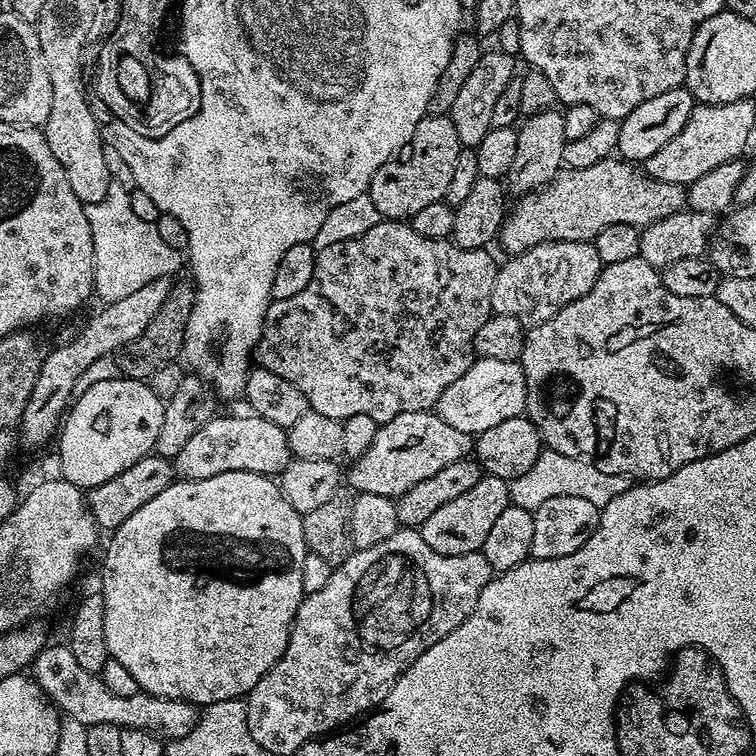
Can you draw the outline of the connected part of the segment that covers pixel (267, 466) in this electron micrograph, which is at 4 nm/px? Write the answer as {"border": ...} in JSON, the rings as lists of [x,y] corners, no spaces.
{"border":[[[217,414],[202,426],[178,450],[174,457],[174,472],[181,480],[201,480],[214,478],[214,474],[227,472],[257,472],[263,476],[279,477],[289,460],[293,459],[288,445],[287,431],[274,422],[255,414],[248,416],[223,416]]]}

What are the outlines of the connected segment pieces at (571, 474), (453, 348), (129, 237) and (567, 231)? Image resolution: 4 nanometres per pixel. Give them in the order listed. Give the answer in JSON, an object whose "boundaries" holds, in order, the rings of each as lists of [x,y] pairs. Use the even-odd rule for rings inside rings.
{"boundaries":[[[[542,450],[538,454],[538,462],[526,470],[526,474],[510,481],[508,499],[511,504],[527,512],[535,512],[542,502],[555,496],[569,496],[570,498],[586,498],[586,502],[594,502],[594,506],[604,508],[610,498],[618,498],[627,488],[632,487],[634,481],[630,476],[622,474],[602,474],[596,464],[588,460],[570,458],[566,454],[558,454],[551,450]]],[[[381,219],[378,226],[366,230],[358,238],[350,238],[346,242],[334,242],[334,246],[319,249],[314,262],[314,278],[306,285],[306,290],[294,294],[294,298],[273,300],[266,310],[264,329],[260,335],[254,353],[259,367],[274,370],[274,374],[282,374],[286,382],[294,382],[302,394],[306,394],[309,409],[318,414],[326,414],[326,418],[334,418],[341,422],[354,418],[354,414],[367,414],[374,418],[377,425],[382,425],[390,418],[398,418],[403,412],[427,412],[435,409],[438,398],[442,398],[442,390],[450,386],[450,382],[458,382],[462,374],[472,364],[474,353],[472,343],[474,334],[478,334],[482,322],[493,315],[492,295],[494,294],[494,278],[498,260],[491,256],[491,251],[483,248],[466,250],[452,243],[451,239],[435,240],[422,238],[418,230],[414,230],[411,223],[403,220]]],[[[112,184],[102,202],[87,205],[86,218],[90,222],[90,234],[94,234],[92,283],[95,295],[100,295],[104,304],[122,302],[122,298],[142,290],[142,286],[175,277],[175,272],[185,267],[185,253],[166,246],[156,225],[146,226],[146,222],[134,214],[130,206],[130,191],[120,184]]],[[[609,158],[602,162],[594,162],[594,166],[561,170],[550,183],[543,188],[521,195],[516,205],[507,209],[500,227],[498,244],[505,248],[508,256],[517,256],[539,244],[565,240],[566,242],[592,242],[606,226],[615,226],[618,222],[626,222],[626,226],[645,228],[650,222],[658,222],[658,218],[670,218],[670,214],[678,214],[686,208],[686,188],[674,182],[658,182],[658,178],[649,176],[635,163],[623,158]]]]}

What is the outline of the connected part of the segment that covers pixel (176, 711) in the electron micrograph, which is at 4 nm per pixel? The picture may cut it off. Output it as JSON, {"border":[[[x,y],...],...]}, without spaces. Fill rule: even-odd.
{"border":[[[52,642],[45,646],[36,655],[30,672],[39,688],[51,698],[52,703],[64,716],[86,725],[113,724],[119,728],[141,728],[147,732],[155,732],[161,738],[174,740],[194,730],[198,719],[197,705],[188,704],[184,700],[158,698],[148,695],[147,692],[130,694],[130,698],[110,694],[97,673],[82,670],[82,666],[64,642]]]}

